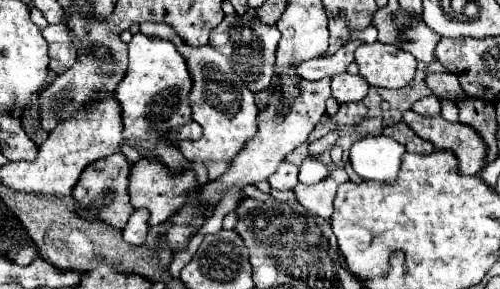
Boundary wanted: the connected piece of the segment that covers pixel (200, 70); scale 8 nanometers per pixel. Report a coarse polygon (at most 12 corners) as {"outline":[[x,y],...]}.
{"outline":[[209,44],[191,68],[189,162],[227,162],[257,136],[253,92]]}

